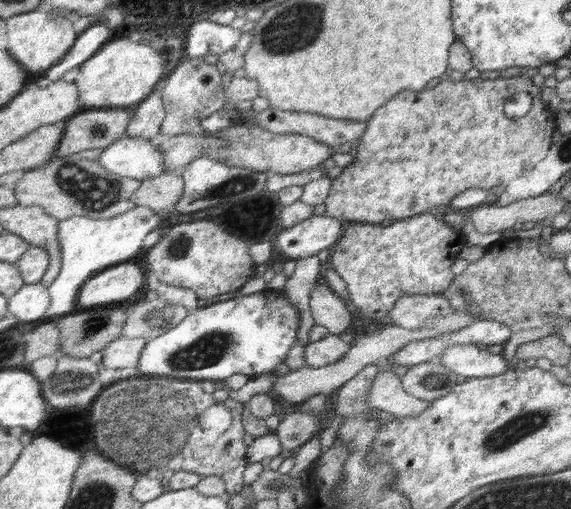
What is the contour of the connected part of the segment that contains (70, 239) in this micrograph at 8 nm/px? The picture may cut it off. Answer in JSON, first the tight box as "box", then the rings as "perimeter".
{"box":[45,206,161,318],"perimeter":[[[136,206],[129,212],[107,220],[97,220],[79,215],[62,220],[57,233],[57,240],[61,247],[61,268],[57,279],[47,287],[50,294],[50,305],[45,311],[45,318],[63,316],[63,314],[71,312],[75,306],[75,300],[78,300],[79,290],[103,268],[125,262],[125,260],[135,258],[141,252],[145,252],[143,238],[153,228],[157,229],[159,222],[161,222],[161,218],[157,211],[143,206]]]}

